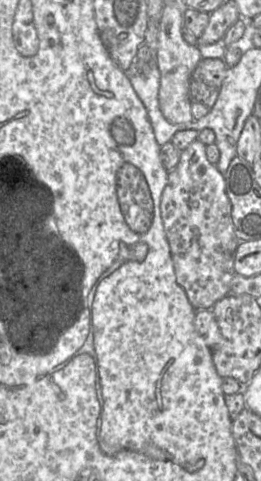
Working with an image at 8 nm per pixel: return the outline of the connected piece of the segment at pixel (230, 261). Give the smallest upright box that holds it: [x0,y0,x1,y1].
[160,139,241,310]

